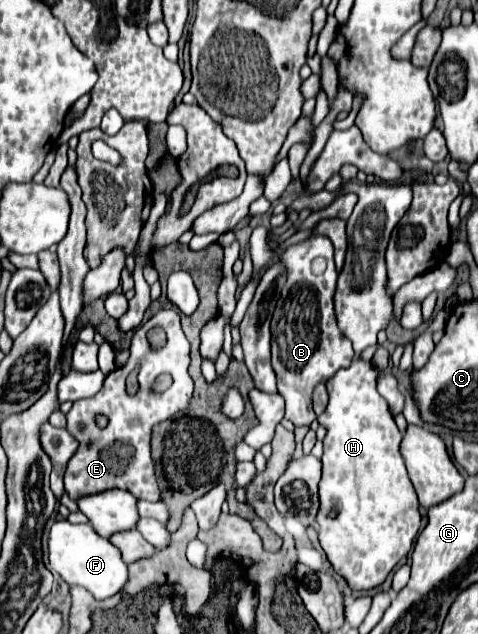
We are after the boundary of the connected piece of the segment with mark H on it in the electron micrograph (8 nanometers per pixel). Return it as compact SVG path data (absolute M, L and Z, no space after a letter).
M355 354L349 368L339 370L325 382L329 402L325 412L317 416L317 422L327 430L327 434L323 440L319 512L315 522L321 548L325 550L333 570L347 580L351 590L373 590L381 586L389 572L409 554L421 528L417 494L399 452L401 432L395 426L387 400L375 388L377 378L379 368Z

